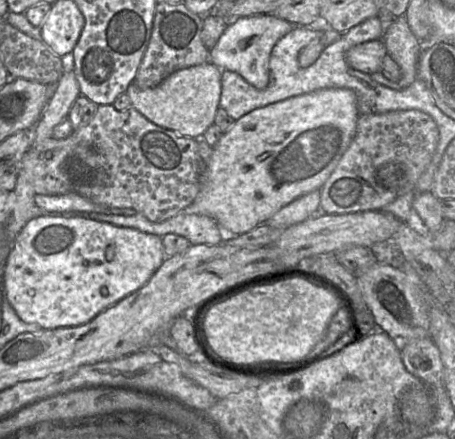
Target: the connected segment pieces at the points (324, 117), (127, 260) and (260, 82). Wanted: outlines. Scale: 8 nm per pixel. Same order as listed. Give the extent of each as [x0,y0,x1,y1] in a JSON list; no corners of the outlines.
[[188,88,357,235],[4,215,166,330],[209,14,294,89]]

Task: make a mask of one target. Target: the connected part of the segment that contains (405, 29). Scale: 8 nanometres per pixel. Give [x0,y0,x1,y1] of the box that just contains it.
[370,15,423,90]

